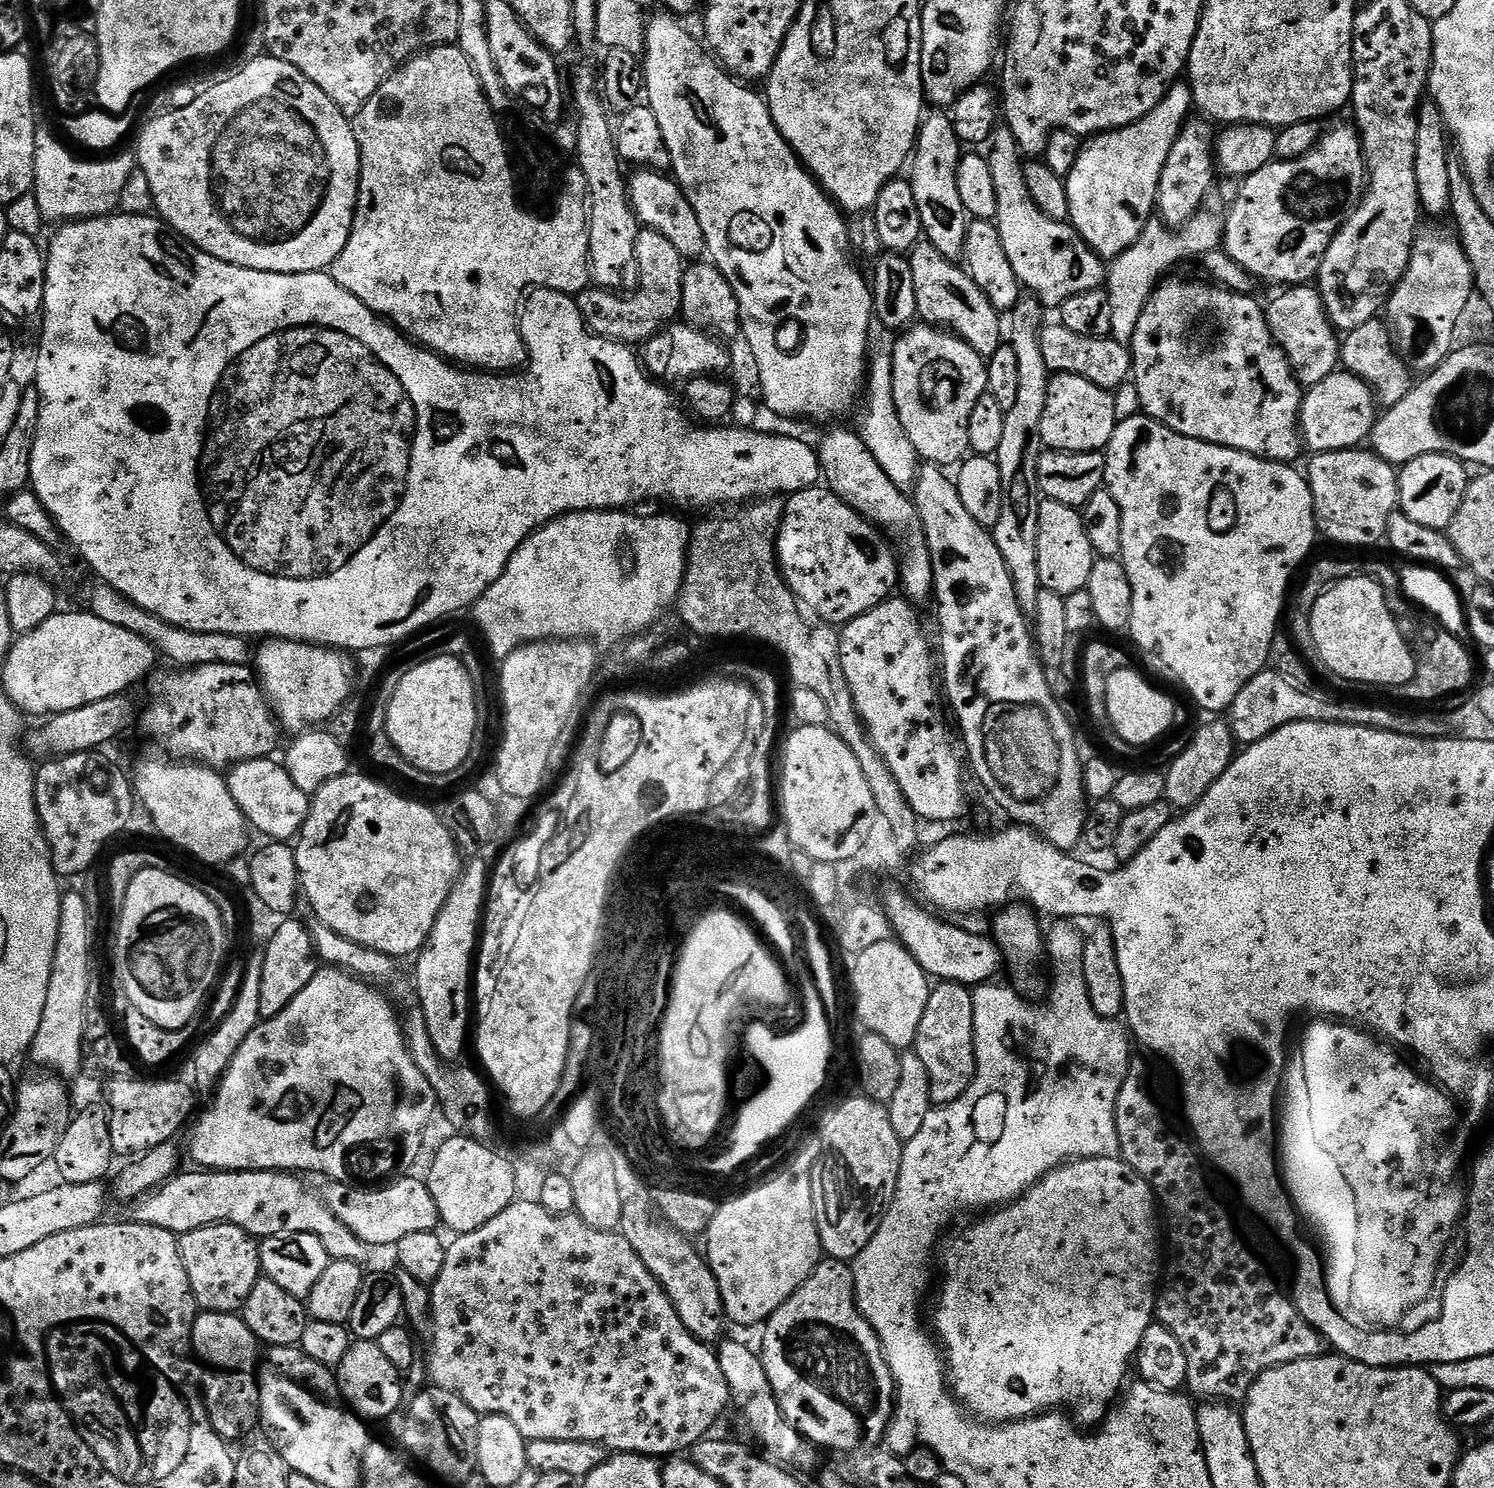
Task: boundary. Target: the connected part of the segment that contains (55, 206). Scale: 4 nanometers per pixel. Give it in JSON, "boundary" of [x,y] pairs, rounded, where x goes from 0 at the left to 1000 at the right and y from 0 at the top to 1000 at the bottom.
{"boundary":[[[29,86],[23,90],[23,124],[21,130],[25,133],[30,149],[50,149],[74,144],[86,121],[93,114],[93,105],[86,101],[75,108],[58,109],[50,105],[37,92]]]}

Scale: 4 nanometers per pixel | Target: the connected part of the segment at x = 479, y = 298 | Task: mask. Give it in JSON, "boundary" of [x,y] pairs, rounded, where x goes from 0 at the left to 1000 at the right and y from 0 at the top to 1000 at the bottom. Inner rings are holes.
{"boundary":[[[307,32],[287,32],[286,35],[276,38],[273,42],[266,46],[256,55],[254,60],[247,66],[245,71],[242,71],[242,74],[237,79],[236,87],[241,99],[241,130],[238,134],[238,146],[236,150],[234,160],[229,171],[226,171],[226,173],[222,177],[221,185],[224,187],[224,190],[226,190],[226,192],[229,192],[229,195],[234,195],[237,200],[242,202],[252,212],[267,220],[272,228],[286,234],[288,237],[291,237],[293,239],[316,249],[323,249],[327,251],[343,251],[350,248],[353,244],[353,233],[351,233],[347,220],[347,202],[349,198],[359,194],[370,194],[372,196],[388,198],[394,193],[394,126],[390,116],[383,116],[377,139],[375,139],[372,147],[369,147],[367,151],[357,149],[355,144],[348,142],[347,138],[343,137],[342,122],[337,101],[333,91],[333,85],[333,76],[329,75],[315,42]],[[288,140],[290,147],[300,151],[300,156],[303,158],[303,169],[297,169],[295,167],[290,167],[290,169],[281,169],[281,163],[284,161],[284,147],[286,147]]]}

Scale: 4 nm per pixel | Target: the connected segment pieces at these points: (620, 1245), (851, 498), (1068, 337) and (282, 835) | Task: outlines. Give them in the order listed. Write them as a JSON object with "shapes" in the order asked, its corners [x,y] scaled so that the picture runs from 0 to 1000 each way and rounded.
{"shapes":[[[[348,805],[336,813],[333,819],[328,819],[325,824],[320,824],[320,827],[306,830],[303,833],[305,834],[299,837],[296,855],[288,864],[289,904],[286,906],[285,925],[291,932],[309,940],[315,948],[321,952],[341,953],[351,968],[368,966],[370,969],[398,969],[412,977],[450,980],[457,976],[455,976],[457,973],[463,974],[464,970],[472,967],[479,952],[488,946],[487,932],[479,915],[479,909],[465,900],[459,891],[456,891],[448,872],[417,830],[398,827],[385,816],[371,817],[358,806]]],[[[560,288],[556,290],[549,298],[548,298],[546,302],[551,323],[560,334],[563,335],[572,344],[577,345],[588,355],[600,353],[600,359],[604,362],[601,378],[601,394],[603,400],[612,406],[617,406],[620,403],[622,404],[625,398],[624,378],[612,337],[604,329],[598,327],[598,324],[591,318],[585,306],[580,302],[580,298],[577,297],[575,291]]],[[[709,216],[699,217],[696,222],[697,241],[700,243],[702,251],[719,251],[722,254],[727,254],[727,257],[732,257],[732,259],[746,262],[753,260],[758,252],[758,238],[756,232],[750,231],[740,226],[735,227],[724,227],[724,224],[719,224],[714,222]]],[[[177,509],[156,513],[151,522],[153,530],[157,539],[159,539],[163,550],[171,558],[172,556],[175,561],[179,562],[177,563],[182,566],[195,566],[201,561],[209,538],[207,533],[197,528],[189,513],[185,511],[184,513],[183,511],[184,510]]]]}

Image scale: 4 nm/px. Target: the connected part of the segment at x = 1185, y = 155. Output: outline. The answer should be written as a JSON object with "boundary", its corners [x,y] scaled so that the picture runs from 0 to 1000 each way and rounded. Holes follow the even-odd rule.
{"boundary":[[[796,79],[793,81],[793,85],[788,90],[788,95],[780,106],[777,121],[775,122],[773,142],[776,147],[782,153],[792,153],[797,148],[800,148],[806,134],[809,132],[809,126],[811,124],[811,116],[815,114],[813,107],[815,89],[812,81],[808,79]],[[812,86],[812,89],[811,89]]]}

